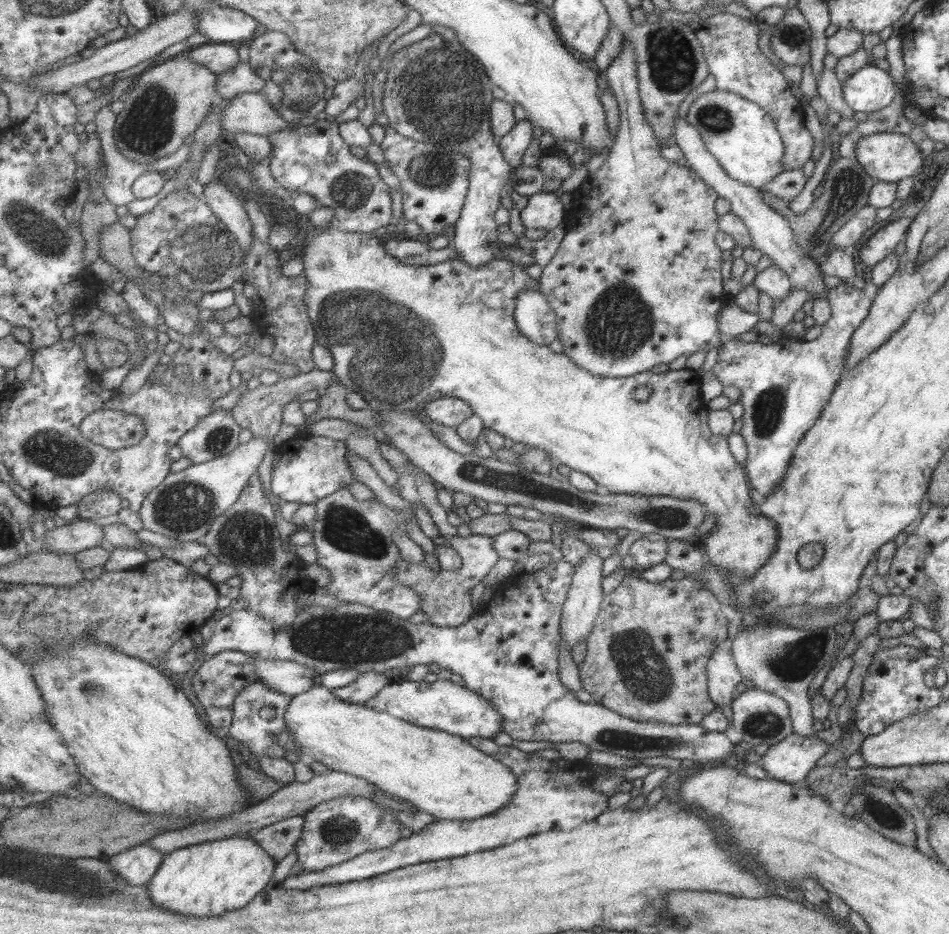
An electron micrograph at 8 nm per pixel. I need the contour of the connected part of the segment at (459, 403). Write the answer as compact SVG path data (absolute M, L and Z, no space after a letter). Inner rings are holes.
M447 396L430 402L423 415L428 421L435 421L449 428L458 428L474 415L474 408L463 399Z

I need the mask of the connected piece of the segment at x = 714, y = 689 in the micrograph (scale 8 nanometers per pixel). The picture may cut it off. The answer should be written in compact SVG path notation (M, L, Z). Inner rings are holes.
M728 648L714 649L705 665L709 700L716 709L731 705L733 691L739 682L745 682L735 666L732 654Z

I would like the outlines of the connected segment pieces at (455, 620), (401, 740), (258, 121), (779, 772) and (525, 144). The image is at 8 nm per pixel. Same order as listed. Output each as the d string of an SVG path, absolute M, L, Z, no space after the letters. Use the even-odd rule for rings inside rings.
M471 534L463 536L443 536L462 557L463 566L458 571L436 571L425 563L412 563L401 557L394 568L394 578L398 582L412 588L422 598L422 611L428 615L429 623L435 626L457 628L465 624L474 614L473 590L478 589L479 582L483 582L493 566L499 562L500 554L495 550L495 536L481 536Z
M325 686L295 696L286 710L287 729L302 756L326 765L329 770L345 772L372 782L380 790L403 798L421 811L445 820L475 820L511 804L519 786L515 773L493 754L483 752L461 736L423 728L411 721L401 720L388 712L368 708L363 704L347 702Z
M244 92L235 97L220 121L227 139L235 139L242 132L268 136L289 126L262 92Z
M792 733L769 745L759 764L767 778L797 784L815 767L819 757L830 750L825 742L819 735L805 737Z
M529 118L518 121L517 126L500 140L500 148L506 161L514 168L522 167L523 157L533 140L534 123Z

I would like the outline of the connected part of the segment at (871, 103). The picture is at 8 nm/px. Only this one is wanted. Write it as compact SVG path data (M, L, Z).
M870 64L862 66L859 70L853 71L842 82L840 87L845 104L847 104L853 112L865 112L867 114L881 110L881 108L887 106L898 90L887 71L881 70Z

